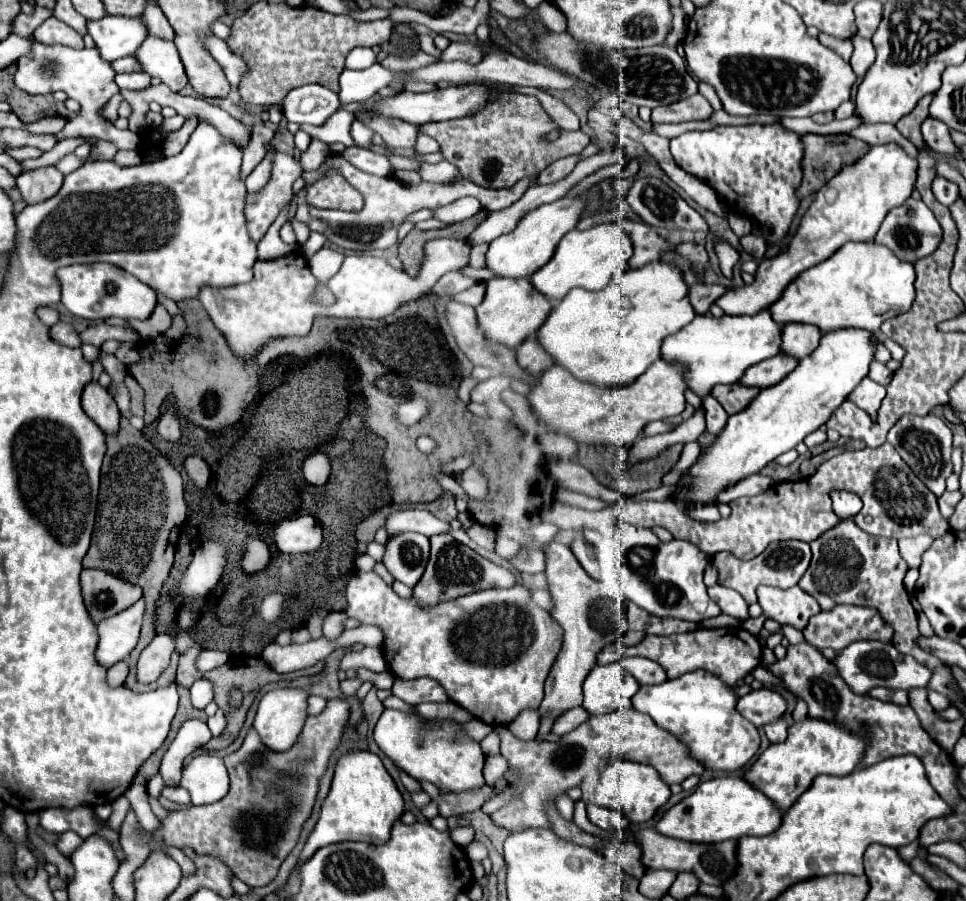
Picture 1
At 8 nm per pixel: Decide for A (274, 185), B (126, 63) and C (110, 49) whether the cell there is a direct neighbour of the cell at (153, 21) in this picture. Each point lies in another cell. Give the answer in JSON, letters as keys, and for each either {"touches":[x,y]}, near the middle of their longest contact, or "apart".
{"A":"apart","B":"apart","C":{"touches":[145,24]}}

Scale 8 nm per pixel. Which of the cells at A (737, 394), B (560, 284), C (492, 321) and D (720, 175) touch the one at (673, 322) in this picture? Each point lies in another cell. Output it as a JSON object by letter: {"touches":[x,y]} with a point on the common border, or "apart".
{"A":"apart","B":{"touches":[588,289]},"C":{"touches":[545,318]},"D":"apart"}

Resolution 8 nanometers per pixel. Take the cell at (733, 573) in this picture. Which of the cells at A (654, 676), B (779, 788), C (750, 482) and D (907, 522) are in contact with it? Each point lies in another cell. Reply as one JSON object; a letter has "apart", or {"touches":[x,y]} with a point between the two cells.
{"A":"apart","B":"apart","C":"apart","D":{"touches":[761,552]}}

